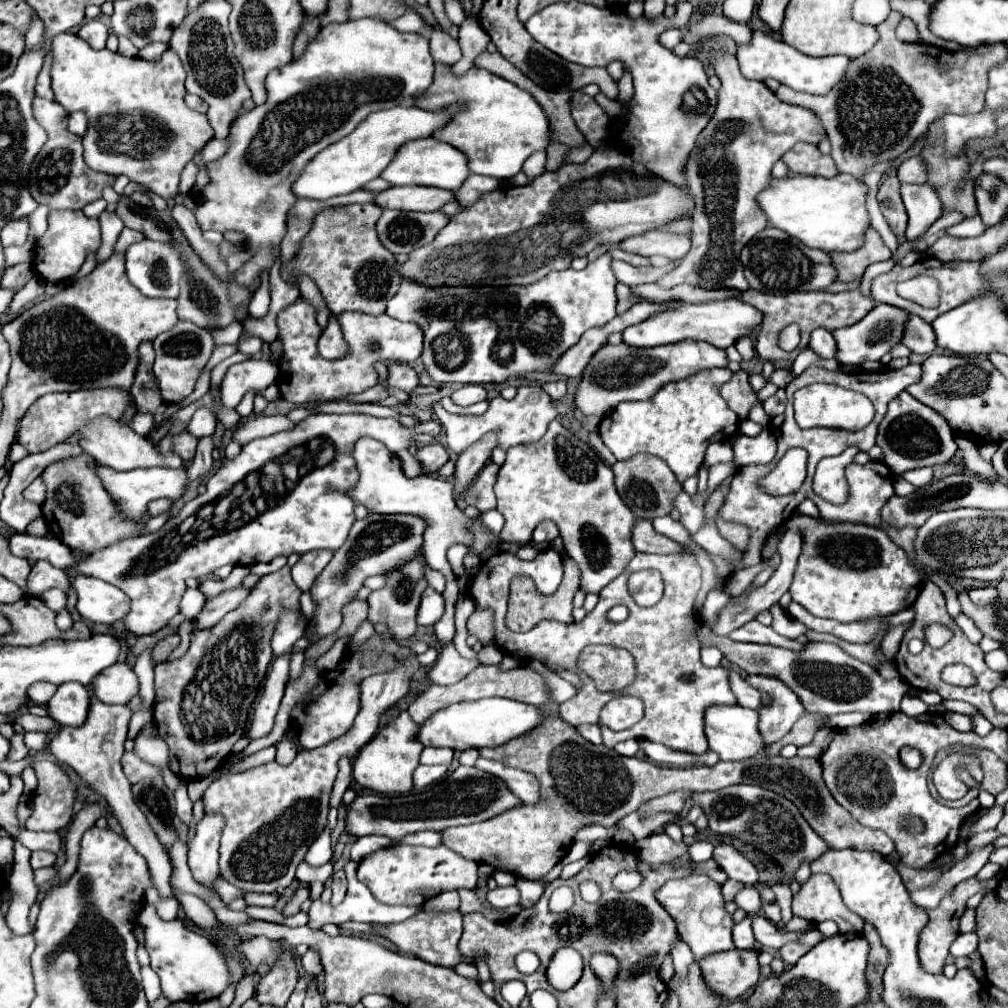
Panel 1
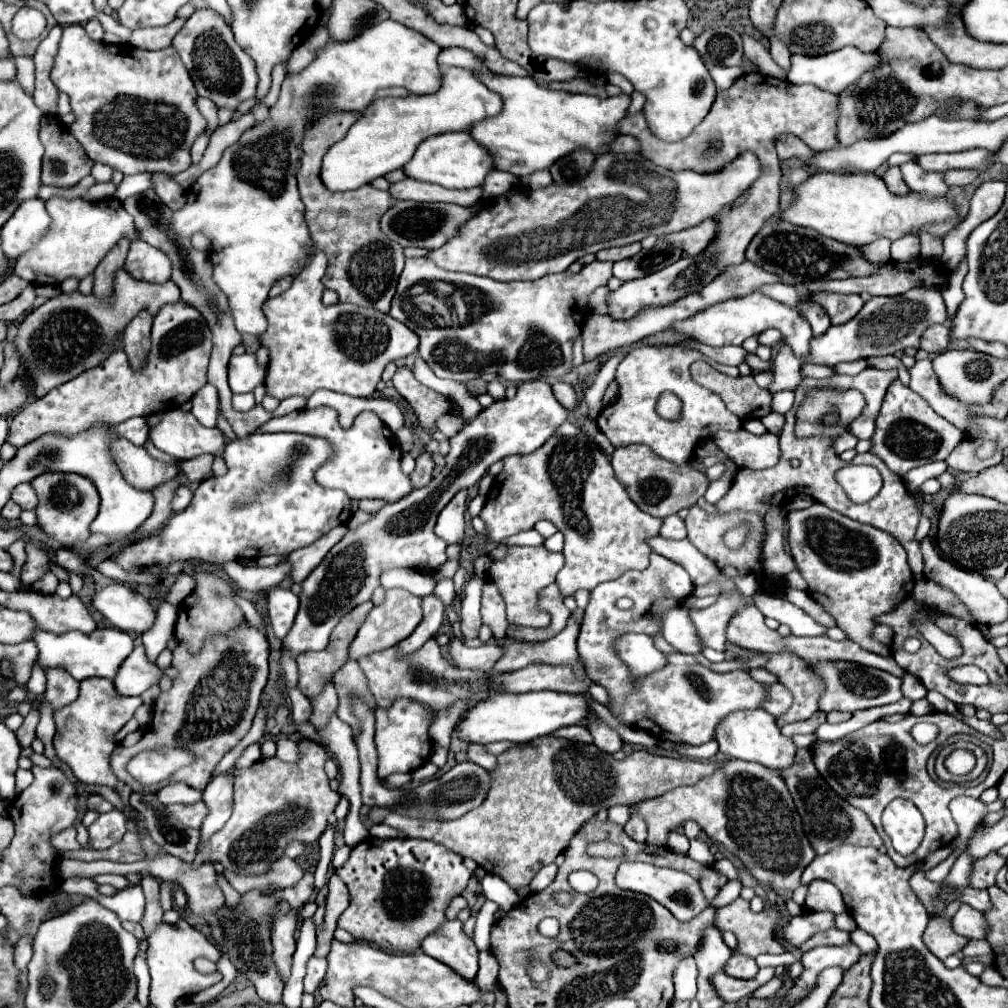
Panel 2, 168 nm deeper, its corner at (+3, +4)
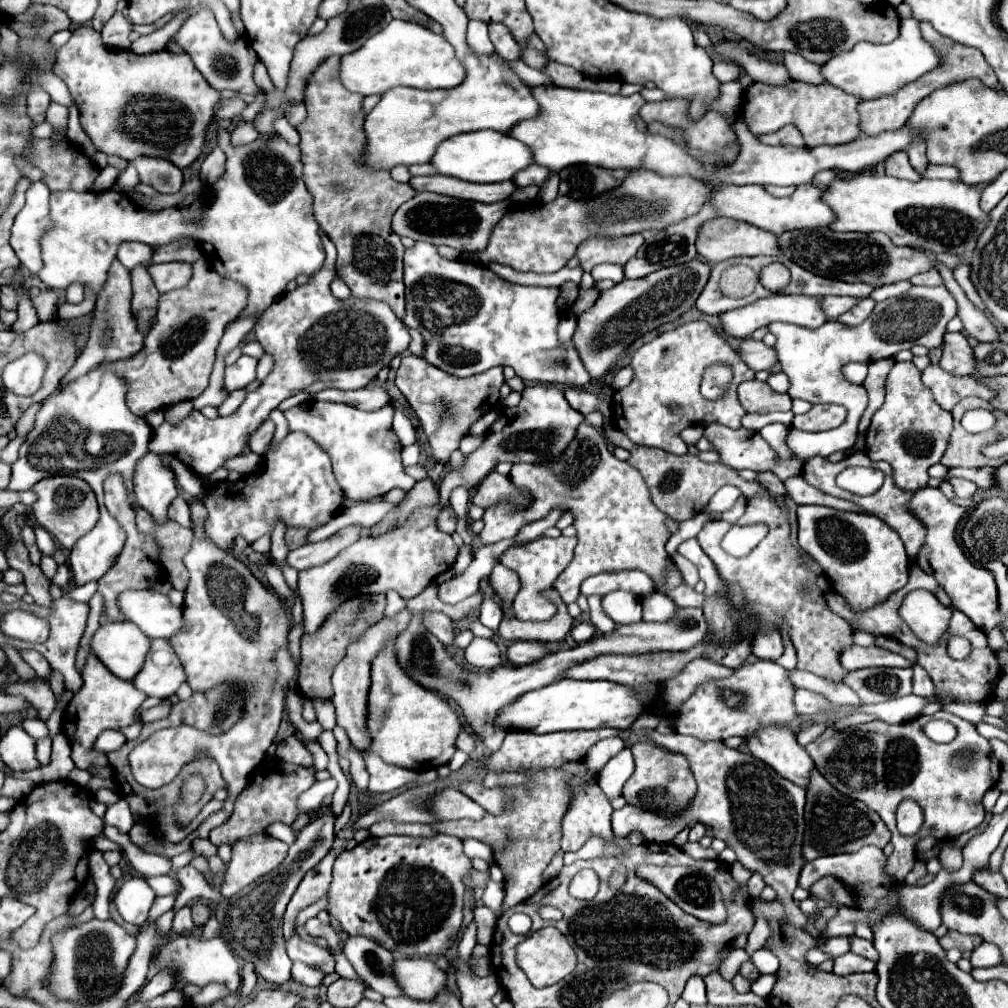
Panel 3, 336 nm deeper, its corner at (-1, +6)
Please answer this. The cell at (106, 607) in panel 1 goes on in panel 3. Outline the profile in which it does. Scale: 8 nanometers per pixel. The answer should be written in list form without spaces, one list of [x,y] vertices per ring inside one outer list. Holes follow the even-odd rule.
[[[128,590],[120,596],[118,602],[126,620],[134,622],[150,638],[172,638],[174,634],[184,632],[188,626],[182,606],[174,606],[166,594],[160,594],[156,590]]]

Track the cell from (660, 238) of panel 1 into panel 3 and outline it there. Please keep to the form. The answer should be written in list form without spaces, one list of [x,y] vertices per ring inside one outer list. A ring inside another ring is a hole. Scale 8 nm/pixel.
[[[712,218],[712,220],[704,222],[702,228],[698,230],[696,248],[698,248],[700,256],[704,260],[708,260],[710,264],[716,264],[716,262],[722,262],[728,258],[736,258],[736,256],[760,256],[760,254],[778,256],[782,252],[780,244],[778,244],[778,236],[774,236],[772,232],[764,232],[750,224],[744,224],[738,220],[728,220],[728,218]]]

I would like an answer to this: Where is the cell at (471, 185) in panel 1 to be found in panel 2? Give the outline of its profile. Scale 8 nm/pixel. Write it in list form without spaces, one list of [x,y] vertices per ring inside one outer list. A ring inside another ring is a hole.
[[[490,170],[488,176],[484,178],[484,184],[480,186],[482,188],[482,198],[484,200],[490,200],[490,198],[496,198],[500,194],[504,194],[510,186],[514,186],[518,182],[516,176],[508,174],[508,172],[500,172],[500,170]]]

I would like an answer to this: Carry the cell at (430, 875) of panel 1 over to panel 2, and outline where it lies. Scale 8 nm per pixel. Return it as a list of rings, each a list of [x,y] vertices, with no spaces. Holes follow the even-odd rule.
[[[366,838],[364,842],[352,848],[348,862],[342,868],[338,868],[336,874],[346,882],[352,896],[350,906],[338,918],[338,926],[350,932],[356,940],[366,940],[382,950],[396,950],[396,952],[416,950],[422,938],[428,936],[446,920],[444,910],[450,904],[450,898],[462,894],[472,876],[472,872],[464,866],[462,856],[458,856],[456,852],[436,842],[414,838],[392,838],[392,840]]]

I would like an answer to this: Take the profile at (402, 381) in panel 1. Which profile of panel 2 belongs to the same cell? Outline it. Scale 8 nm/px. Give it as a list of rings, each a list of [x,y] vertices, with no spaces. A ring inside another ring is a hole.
[[[398,368],[394,378],[394,388],[410,402],[414,408],[420,424],[432,434],[434,432],[434,422],[438,416],[446,414],[450,410],[450,402],[446,396],[440,396],[438,392],[430,390],[428,386],[420,384],[410,368]]]

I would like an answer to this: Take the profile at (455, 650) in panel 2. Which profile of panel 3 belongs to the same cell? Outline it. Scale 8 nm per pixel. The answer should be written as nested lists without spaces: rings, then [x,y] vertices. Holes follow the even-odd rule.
[[[512,642],[508,646],[508,660],[516,666],[524,666],[524,664],[532,664],[540,658],[544,658],[546,654],[550,654],[548,646],[544,642]]]

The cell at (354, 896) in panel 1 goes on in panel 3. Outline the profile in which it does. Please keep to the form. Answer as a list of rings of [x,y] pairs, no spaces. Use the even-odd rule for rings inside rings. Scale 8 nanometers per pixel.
[[[294,962],[294,966],[292,966],[292,978],[306,986],[320,986],[324,976],[326,976],[326,972],[316,970],[314,966],[308,966],[304,962]]]

